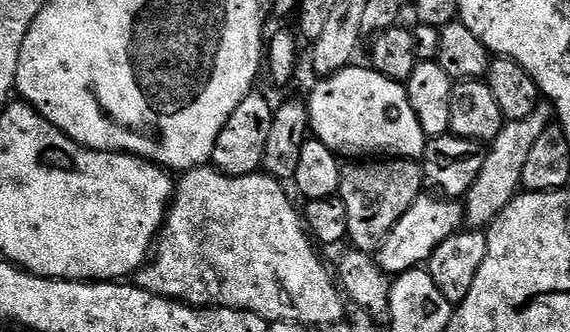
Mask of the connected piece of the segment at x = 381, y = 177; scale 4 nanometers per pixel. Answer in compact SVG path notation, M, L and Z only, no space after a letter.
M371 159L366 163L351 163L344 168L337 196L345 203L345 215L349 215L350 244L362 253L374 254L383 240L393 231L393 227L409 211L409 207L421 196L425 189L423 167L415 159Z

